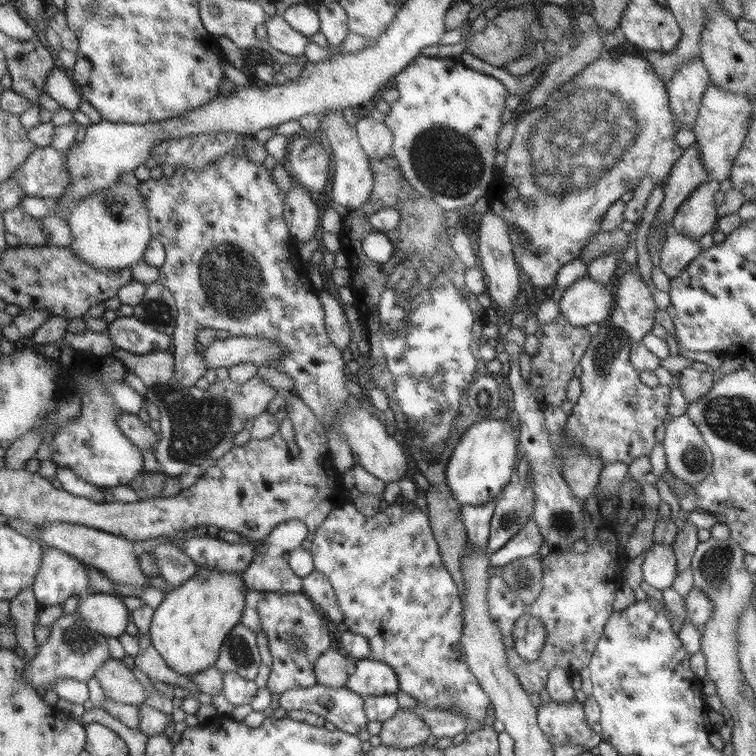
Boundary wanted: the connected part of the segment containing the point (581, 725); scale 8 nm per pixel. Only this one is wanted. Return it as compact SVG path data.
M577 699L569 703L550 701L537 707L538 726L554 747L584 746L588 750L598 746L603 738L585 718L583 704Z

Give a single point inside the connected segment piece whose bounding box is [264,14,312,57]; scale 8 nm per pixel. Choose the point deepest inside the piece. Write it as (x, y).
(280, 35)

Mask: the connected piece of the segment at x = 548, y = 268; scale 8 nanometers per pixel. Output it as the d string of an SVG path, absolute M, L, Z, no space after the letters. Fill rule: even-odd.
M619 54L612 60L590 62L582 72L556 88L536 112L520 118L506 153L506 164L494 177L486 197L489 208L508 223L516 262L533 285L552 286L558 269L579 258L582 249L601 230L609 206L626 191L632 191L644 175L652 175L660 185L663 178L669 176L684 149L674 139L677 124L667 88L647 59ZM624 179L631 180L631 183L625 185ZM509 188L518 190L518 198L510 199ZM518 228L529 238L529 249L522 246Z

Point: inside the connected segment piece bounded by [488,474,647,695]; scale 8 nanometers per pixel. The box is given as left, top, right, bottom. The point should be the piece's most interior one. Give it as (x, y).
(578, 588)

